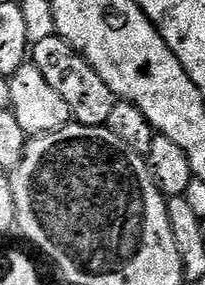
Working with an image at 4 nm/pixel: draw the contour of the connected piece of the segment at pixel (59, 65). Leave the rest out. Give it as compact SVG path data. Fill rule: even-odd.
M57 35L40 39L32 46L32 63L40 67L44 79L68 103L70 116L80 125L106 125L116 100L114 92L96 75L96 71L64 38Z

